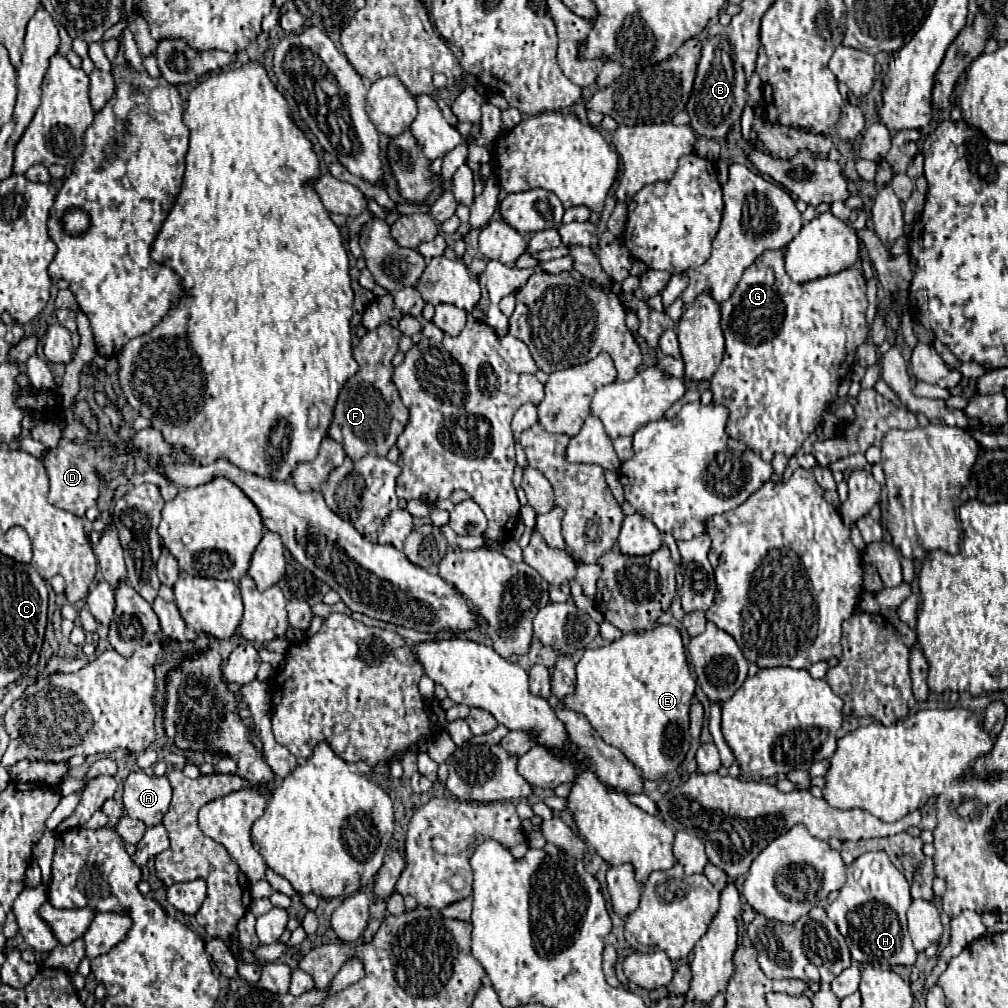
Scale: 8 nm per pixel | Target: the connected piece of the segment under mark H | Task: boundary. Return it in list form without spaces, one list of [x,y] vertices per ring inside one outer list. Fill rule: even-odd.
[[[867,852],[847,866],[847,882],[839,890],[835,902],[825,906],[825,912],[839,926],[855,962],[869,962],[873,966],[913,966],[917,950],[907,932],[905,914],[909,904],[909,882],[893,866],[889,856],[885,852]]]

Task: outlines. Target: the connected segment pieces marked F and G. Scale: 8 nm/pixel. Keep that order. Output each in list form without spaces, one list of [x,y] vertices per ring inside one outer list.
[[[383,324],[375,330],[369,330],[353,348],[353,358],[359,364],[359,372],[341,388],[329,426],[329,436],[343,446],[349,458],[359,460],[363,458],[363,454],[385,456],[407,424],[407,408],[403,406],[391,380],[391,360],[397,354],[397,342],[401,336],[403,334],[399,332],[399,328]]]
[[[767,250],[745,272],[731,298],[721,302],[721,328],[725,334],[725,356],[711,378],[713,402],[729,408],[727,434],[745,442],[771,462],[775,452],[793,456],[803,440],[821,422],[821,412],[835,400],[839,382],[851,370],[857,346],[867,340],[867,282],[857,268],[797,284],[785,272],[785,252]]]

